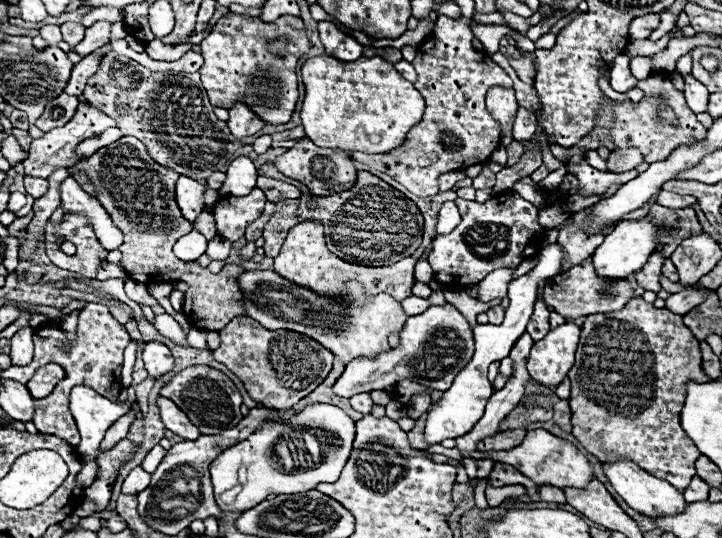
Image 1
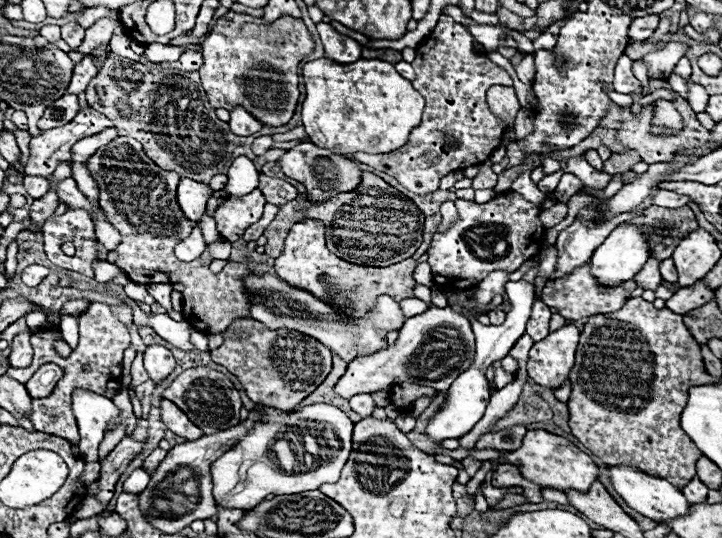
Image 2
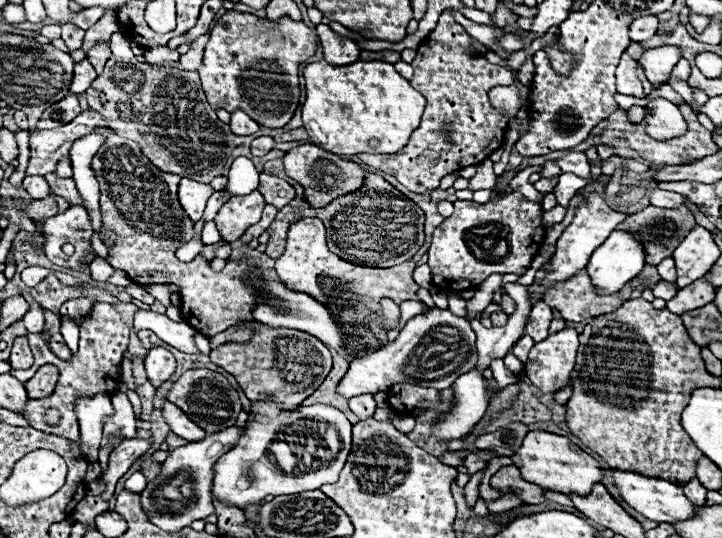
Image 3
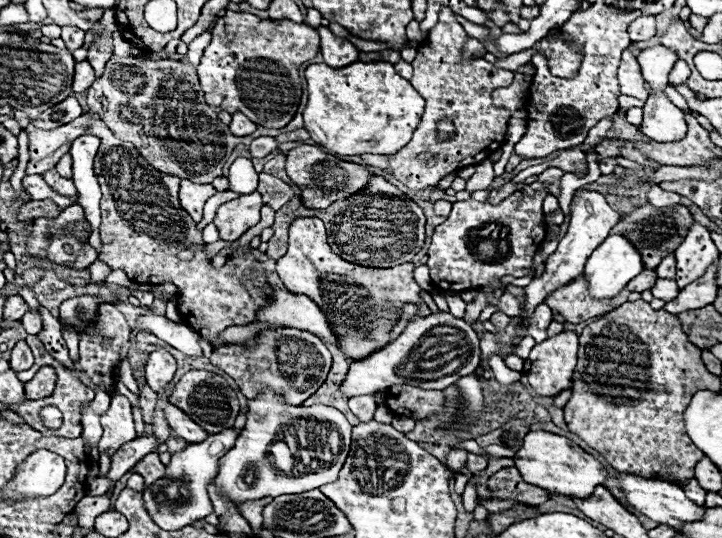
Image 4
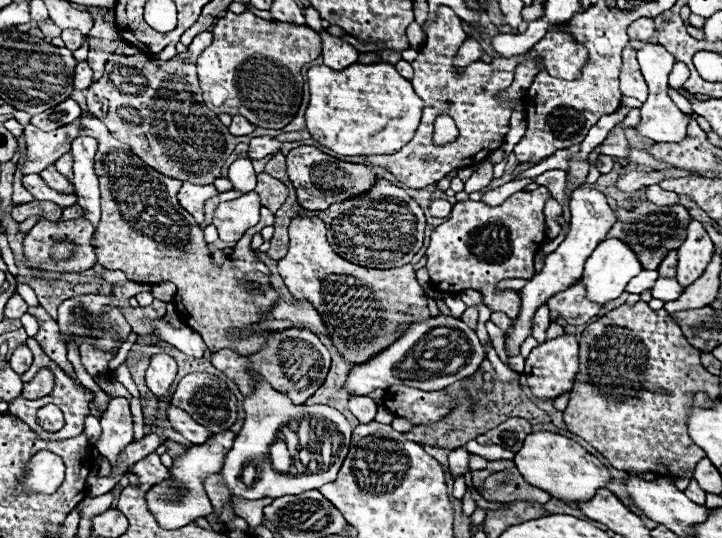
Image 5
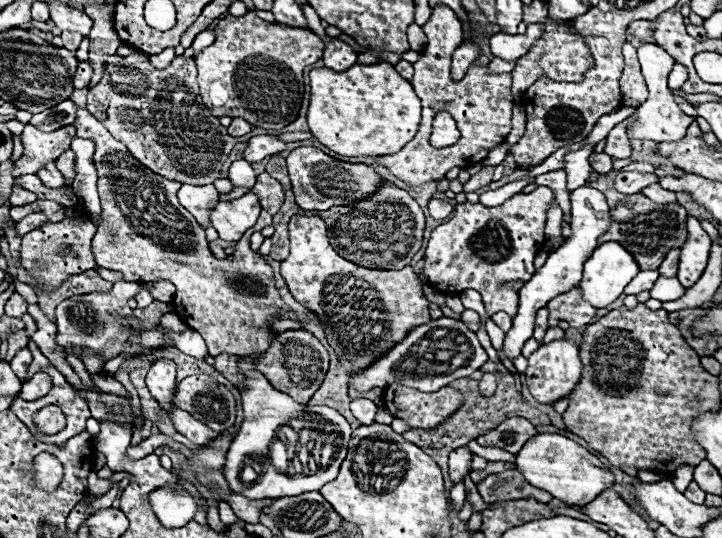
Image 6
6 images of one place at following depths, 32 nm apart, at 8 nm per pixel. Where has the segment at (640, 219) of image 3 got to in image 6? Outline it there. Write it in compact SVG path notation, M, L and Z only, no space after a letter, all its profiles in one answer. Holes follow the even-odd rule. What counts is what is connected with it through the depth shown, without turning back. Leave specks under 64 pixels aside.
M644 194L628 196L628 200L624 202L626 204L612 208L614 224L602 236L602 240L598 240L598 244L602 244L604 240L618 240L620 244L626 244L630 252L634 252L634 258L638 260L642 270L656 270L662 264L668 250L680 248L684 244L688 212L680 204L654 204Z

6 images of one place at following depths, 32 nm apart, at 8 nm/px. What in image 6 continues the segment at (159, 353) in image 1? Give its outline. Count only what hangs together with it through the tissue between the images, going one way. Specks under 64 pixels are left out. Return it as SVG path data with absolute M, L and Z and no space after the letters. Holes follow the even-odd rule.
M156 358L146 374L146 384L160 406L170 412L170 408L174 408L172 398L176 388L176 364L168 358Z

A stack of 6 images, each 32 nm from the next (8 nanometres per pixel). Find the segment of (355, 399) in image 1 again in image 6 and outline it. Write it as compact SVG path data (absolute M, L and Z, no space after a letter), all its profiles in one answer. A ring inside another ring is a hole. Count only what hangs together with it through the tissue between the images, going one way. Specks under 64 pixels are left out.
M356 398L350 402L350 410L352 414L362 422L362 424L372 424L374 422L374 414L376 414L376 404L368 398Z

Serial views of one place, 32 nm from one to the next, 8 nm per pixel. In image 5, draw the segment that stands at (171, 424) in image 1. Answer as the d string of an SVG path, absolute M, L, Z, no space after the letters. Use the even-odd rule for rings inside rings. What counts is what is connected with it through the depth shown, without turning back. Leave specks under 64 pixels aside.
M172 404L166 408L166 416L168 416L172 428L178 434L182 434L186 440L190 440L192 444L202 444L212 436L212 432L206 432L206 428L202 428L196 420L192 420L186 412L182 412L180 408L176 408Z

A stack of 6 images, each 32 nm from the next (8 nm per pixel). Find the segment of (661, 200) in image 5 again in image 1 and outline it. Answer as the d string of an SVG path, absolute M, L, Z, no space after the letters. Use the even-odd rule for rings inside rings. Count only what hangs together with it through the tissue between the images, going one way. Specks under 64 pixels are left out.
M662 190L658 196L656 196L656 202L660 206L668 206L668 208L688 208L688 206L694 206L698 204L698 200L694 196L680 196L680 194L674 194L674 192L666 192Z

